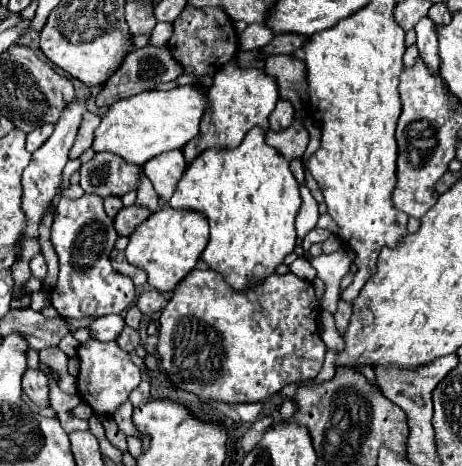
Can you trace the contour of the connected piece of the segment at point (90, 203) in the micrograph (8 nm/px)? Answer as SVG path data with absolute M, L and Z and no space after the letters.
M83 195L81 199L61 199L53 209L51 223L51 245L55 247L59 259L59 277L57 285L51 293L51 305L59 311L61 317L103 317L103 315L121 315L135 301L135 285L129 277L121 277L121 273L113 273L109 265L109 253L113 251L117 239L117 231L113 229L113 219L105 215L101 197Z

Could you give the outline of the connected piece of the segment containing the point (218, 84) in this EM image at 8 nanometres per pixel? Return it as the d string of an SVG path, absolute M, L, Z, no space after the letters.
M229 61L229 65L225 65L215 75L215 81L207 91L207 97L211 107L201 121L199 135L193 141L189 141L189 145L185 145L183 149L183 157L187 165L207 149L213 149L213 147L235 149L243 141L247 131L253 127L261 127L267 133L269 113L275 109L279 101L279 93L273 77L265 77L261 69L241 69L235 61Z

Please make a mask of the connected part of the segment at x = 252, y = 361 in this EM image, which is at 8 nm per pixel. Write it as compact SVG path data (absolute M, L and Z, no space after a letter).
M193 269L173 291L159 317L159 361L177 389L195 393L201 401L219 403L255 403L275 395L285 385L311 381L323 365L325 343L319 337L319 301L309 281L287 275L271 275L263 285L245 293L233 293L211 269Z

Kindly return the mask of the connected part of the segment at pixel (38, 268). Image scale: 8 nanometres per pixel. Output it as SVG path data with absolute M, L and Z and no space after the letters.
M35 255L35 257L29 261L29 269L31 269L31 275L33 275L33 277L43 279L45 273L47 273L47 265L45 265L43 255Z

